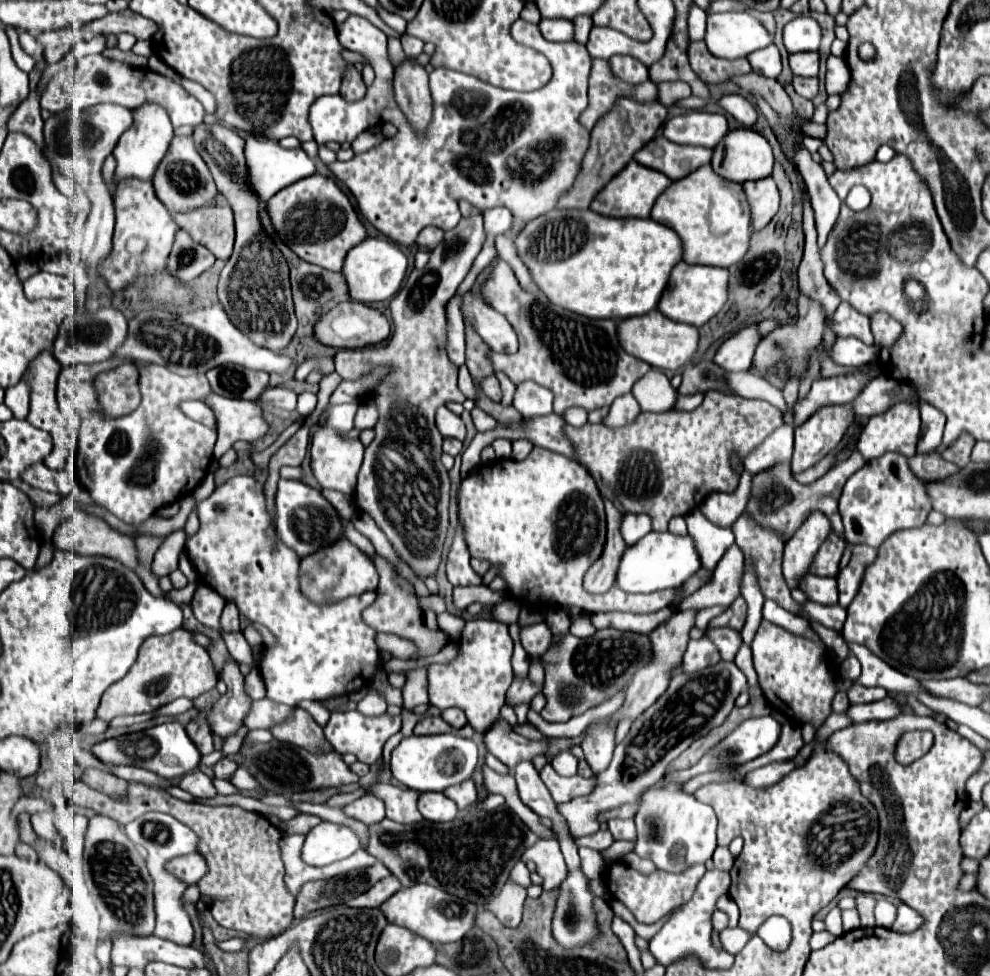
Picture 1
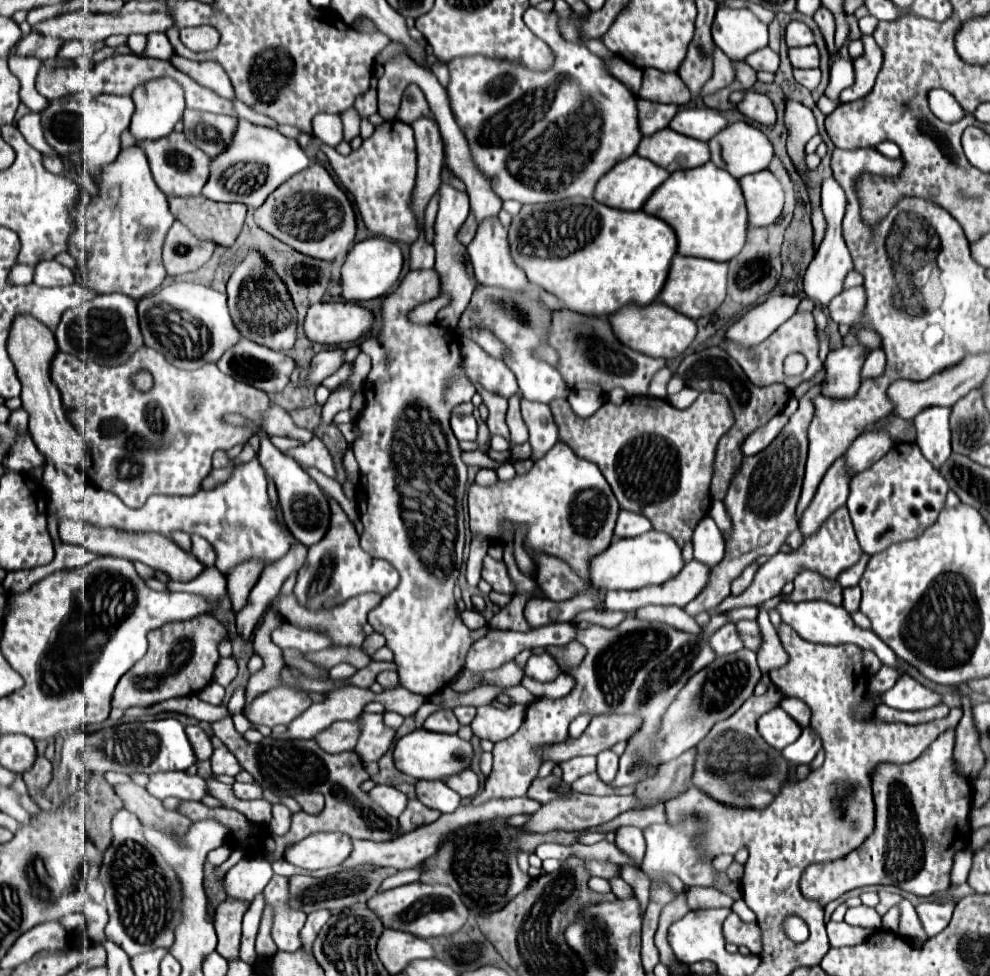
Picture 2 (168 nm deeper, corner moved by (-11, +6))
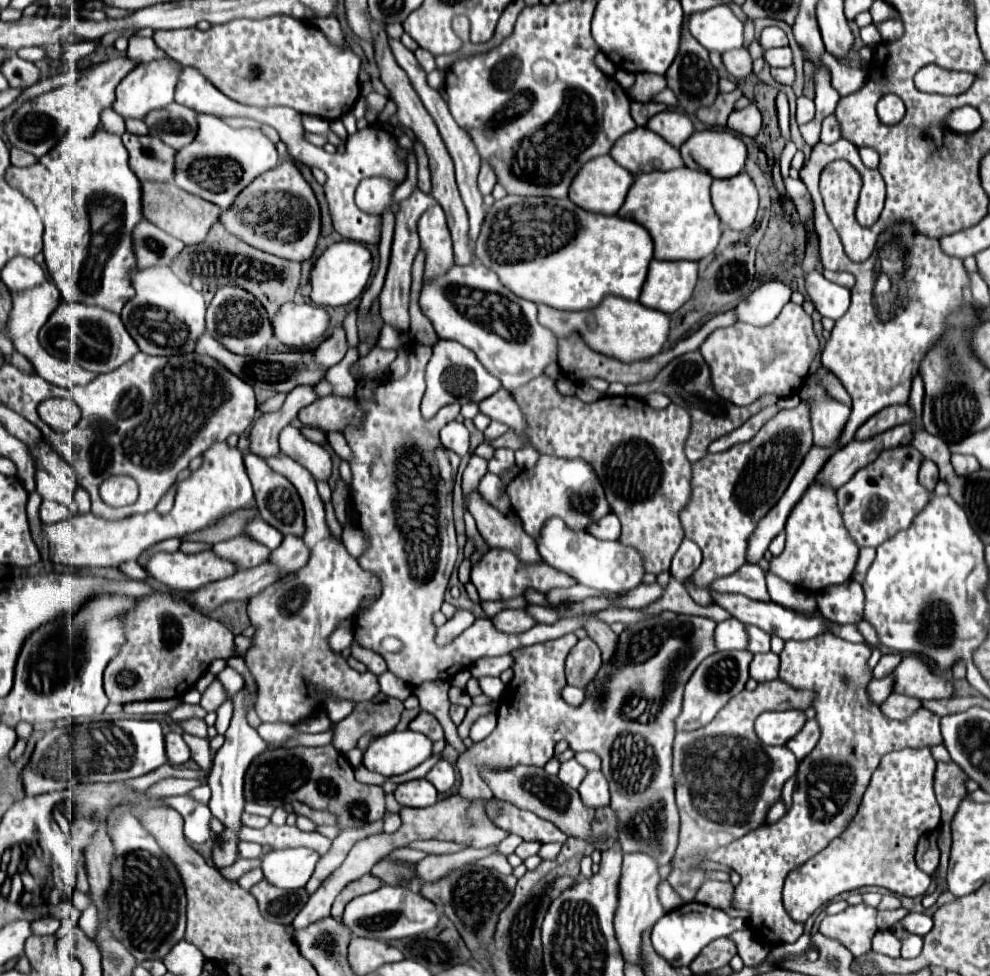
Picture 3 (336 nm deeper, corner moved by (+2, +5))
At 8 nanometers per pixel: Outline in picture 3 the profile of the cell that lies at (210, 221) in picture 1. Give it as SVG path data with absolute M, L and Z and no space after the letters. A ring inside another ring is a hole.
M144 181L142 183L142 213L150 223L160 227L168 235L184 241L186 245L198 245L202 239L206 239L206 231L210 231L212 225L218 223L222 209L218 209L218 205L214 203L208 203L196 195L190 195L178 189L174 183Z

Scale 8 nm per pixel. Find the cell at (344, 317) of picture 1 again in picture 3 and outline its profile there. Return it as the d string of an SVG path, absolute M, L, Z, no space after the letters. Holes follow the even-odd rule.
M286 303L280 307L276 317L272 317L274 337L294 349L312 345L326 333L328 325L330 315L322 307L308 303Z

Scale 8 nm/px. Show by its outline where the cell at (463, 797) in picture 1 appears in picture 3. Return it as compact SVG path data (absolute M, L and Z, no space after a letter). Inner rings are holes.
M442 759L442 761L438 761L438 763L428 771L426 779L428 779L440 793L448 793L448 791L452 791L454 783L456 783L456 773L454 773L454 767L452 767L446 759Z

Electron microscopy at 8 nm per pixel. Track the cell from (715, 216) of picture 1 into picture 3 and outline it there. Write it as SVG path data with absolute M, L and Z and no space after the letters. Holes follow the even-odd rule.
M688 167L638 175L634 189L628 191L618 215L648 229L654 239L656 259L700 261L716 251L722 237L720 217L714 213L710 201L710 185L712 177L706 171L694 171Z

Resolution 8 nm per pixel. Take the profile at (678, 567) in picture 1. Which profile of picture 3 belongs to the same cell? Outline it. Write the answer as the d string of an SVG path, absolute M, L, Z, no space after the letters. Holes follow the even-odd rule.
M558 517L550 519L544 525L542 535L536 541L536 545L538 545L542 559L548 565L552 565L558 571L568 573L570 577L576 579L576 583L598 589L598 591L608 591L608 593L630 591L638 587L646 575L644 557L642 553L638 553L638 549L622 545L618 541L600 541L592 537L590 533L574 533Z

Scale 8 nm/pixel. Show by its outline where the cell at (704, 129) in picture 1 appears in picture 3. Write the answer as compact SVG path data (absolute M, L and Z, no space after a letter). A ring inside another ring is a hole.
M667 109L654 115L646 127L654 133L658 133L660 137L664 137L670 145L680 147L692 133L694 133L694 125L692 119L686 113L680 113L676 109Z

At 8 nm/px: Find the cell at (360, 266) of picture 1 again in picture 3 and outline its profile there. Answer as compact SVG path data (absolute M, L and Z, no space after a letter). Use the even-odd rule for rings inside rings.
M340 241L330 245L316 261L314 269L312 269L312 277L310 277L310 285L312 285L312 301L316 305L348 305L350 301L354 301L356 297L360 297L368 285L368 279L372 275L374 269L374 261L372 261L372 253L368 251L366 245L362 243L354 243L354 241Z

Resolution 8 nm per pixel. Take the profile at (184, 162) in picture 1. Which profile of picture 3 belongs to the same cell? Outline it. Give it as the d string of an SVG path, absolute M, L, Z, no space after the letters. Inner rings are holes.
M122 135L124 147L130 155L130 169L140 181L160 181L160 183L172 183L174 181L174 153L170 145L166 145L162 139L146 135Z

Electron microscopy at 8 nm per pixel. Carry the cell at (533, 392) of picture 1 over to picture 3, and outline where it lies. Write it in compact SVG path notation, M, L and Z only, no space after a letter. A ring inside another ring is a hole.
M470 263L466 267L456 265L438 281L432 281L430 285L424 283L420 307L432 321L440 339L454 339L474 351L478 361L496 375L510 393L528 385L546 369L546 365L556 361L554 333L536 321L536 303L514 295L498 281L498 275L482 263Z

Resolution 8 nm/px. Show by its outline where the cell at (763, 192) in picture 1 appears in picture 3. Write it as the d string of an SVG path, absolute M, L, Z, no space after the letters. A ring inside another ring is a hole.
M742 171L738 177L714 179L712 203L724 227L742 231L754 225L760 197L750 175Z

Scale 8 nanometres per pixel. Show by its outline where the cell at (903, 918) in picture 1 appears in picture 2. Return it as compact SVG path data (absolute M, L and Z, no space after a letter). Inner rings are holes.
M941 900L941 902L923 902L917 906L917 914L921 914L923 928L929 936L939 934L951 920L953 914L953 902Z

